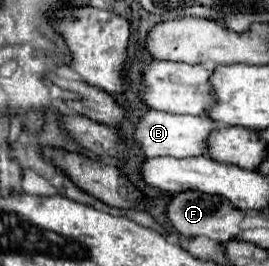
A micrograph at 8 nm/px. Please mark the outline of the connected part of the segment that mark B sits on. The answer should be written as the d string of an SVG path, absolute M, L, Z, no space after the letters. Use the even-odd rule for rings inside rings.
M146 111L136 127L134 127L134 141L138 143L140 151L146 157L158 157L158 155L170 155L170 157L192 157L202 155L202 143L206 143L206 135L216 125L206 115L172 115L162 111Z

